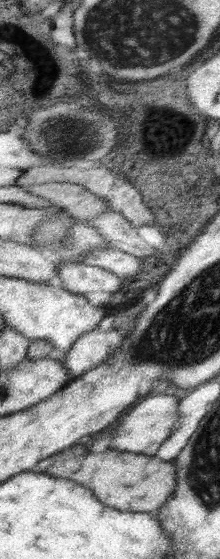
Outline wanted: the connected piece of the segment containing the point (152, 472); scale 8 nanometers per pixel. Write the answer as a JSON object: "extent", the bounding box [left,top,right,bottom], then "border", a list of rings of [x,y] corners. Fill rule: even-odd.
{"extent":[45,444,177,512],"border":[[[75,444],[53,455],[55,462],[45,470],[49,475],[71,479],[91,488],[95,497],[111,508],[131,512],[153,512],[171,500],[175,492],[177,477],[172,461],[159,460],[155,455],[147,456],[131,452],[89,452],[88,446]]]}

